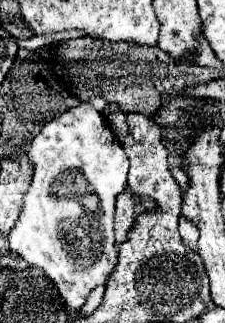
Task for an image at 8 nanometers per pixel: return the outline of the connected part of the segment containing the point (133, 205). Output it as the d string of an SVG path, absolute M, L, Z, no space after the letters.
M130 189L124 191L122 197L118 197L118 205L116 205L116 229L114 229L116 244L126 240L128 231L132 229L132 219L140 213L140 203L136 199L132 199Z

